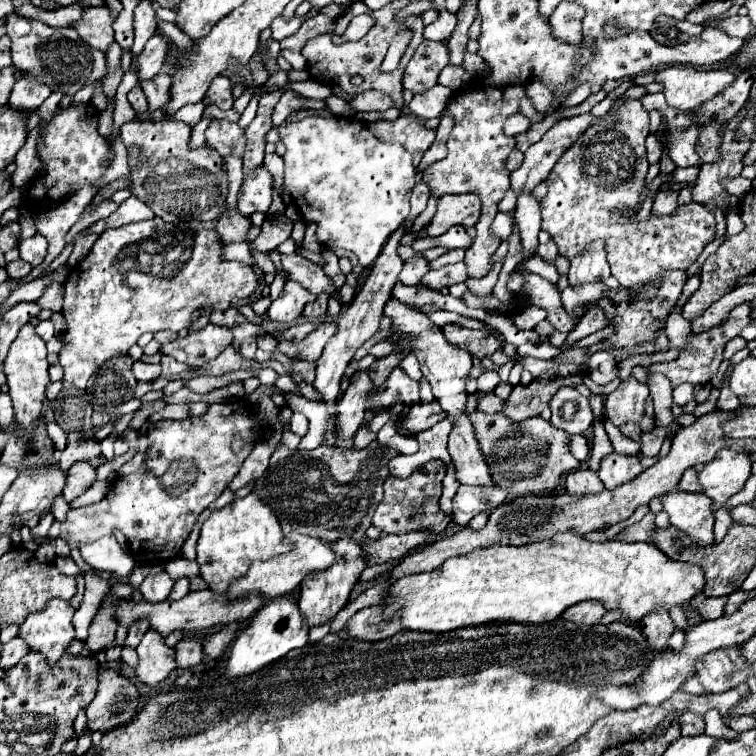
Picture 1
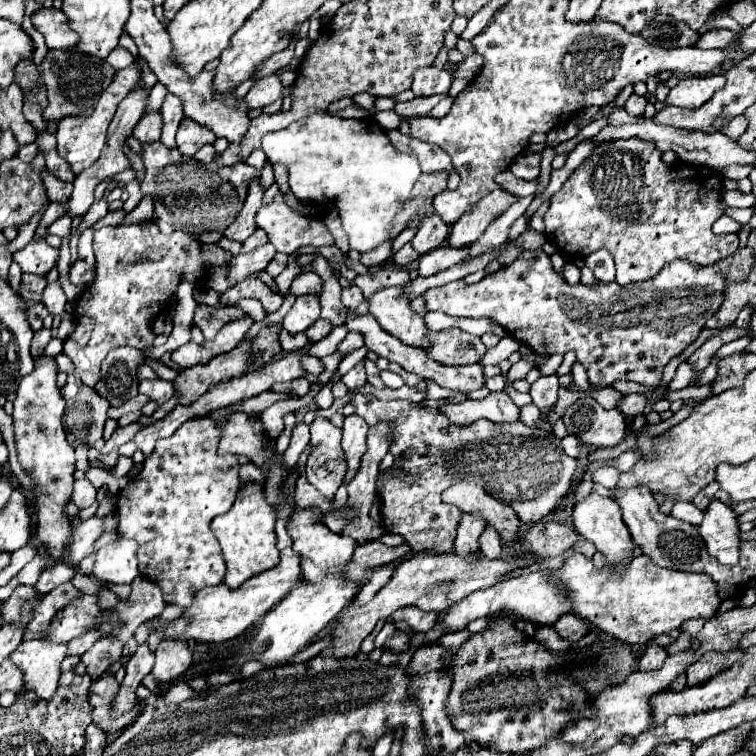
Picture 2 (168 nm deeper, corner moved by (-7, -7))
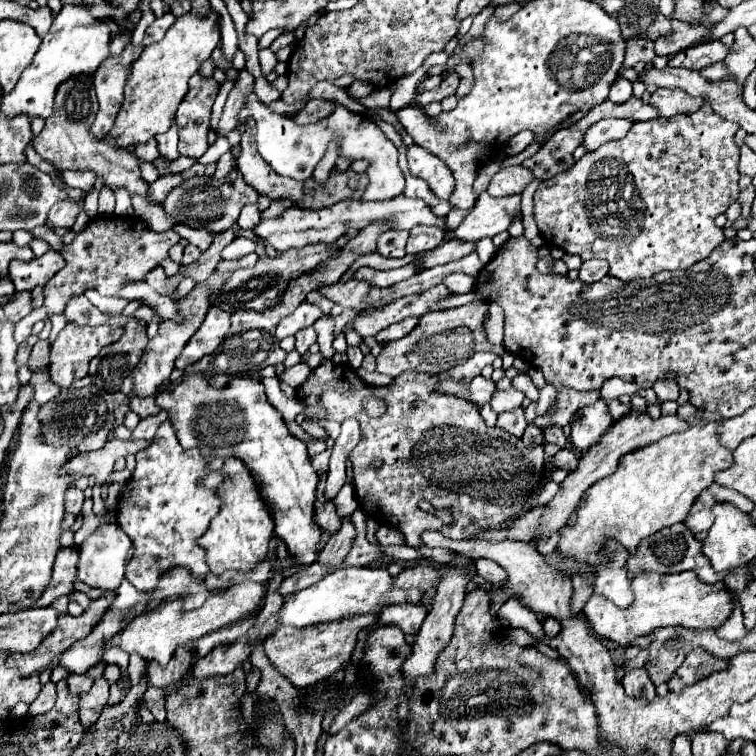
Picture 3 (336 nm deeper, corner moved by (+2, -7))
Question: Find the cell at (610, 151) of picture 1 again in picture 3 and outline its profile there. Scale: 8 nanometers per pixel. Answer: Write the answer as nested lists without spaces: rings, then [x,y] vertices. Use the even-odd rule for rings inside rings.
[[[703,103],[695,113],[681,113],[681,115],[673,115],[669,119],[659,117],[659,119],[649,119],[649,121],[643,121],[643,123],[635,123],[631,127],[631,131],[623,139],[609,141],[609,143],[601,145],[597,151],[589,151],[569,171],[553,177],[549,181],[543,181],[537,187],[537,191],[533,195],[533,201],[535,201],[533,217],[535,217],[535,223],[539,227],[539,231],[541,231],[541,237],[545,239],[545,245],[559,247],[559,249],[563,249],[565,253],[571,253],[571,255],[579,255],[583,261],[593,259],[593,257],[595,259],[605,259],[611,265],[611,275],[621,279],[621,281],[649,277],[649,275],[655,275],[659,271],[667,271],[667,269],[671,269],[671,271],[689,269],[697,261],[703,261],[705,257],[709,257],[709,253],[717,245],[721,245],[725,241],[723,229],[719,229],[715,225],[715,217],[725,213],[727,207],[733,205],[737,201],[737,195],[739,195],[739,185],[737,185],[737,181],[739,181],[739,171],[737,171],[739,147],[733,143],[733,137],[735,137],[737,129],[739,129],[737,123],[721,119],[711,109],[709,103]]]

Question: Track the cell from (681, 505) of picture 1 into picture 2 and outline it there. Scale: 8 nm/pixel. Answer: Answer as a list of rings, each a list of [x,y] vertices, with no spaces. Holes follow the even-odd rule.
[[[714,499],[698,529],[712,557],[724,565],[738,563],[738,515],[728,505]]]

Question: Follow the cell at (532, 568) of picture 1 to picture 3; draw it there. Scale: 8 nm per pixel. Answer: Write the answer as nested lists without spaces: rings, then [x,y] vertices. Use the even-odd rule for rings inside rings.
[[[693,571],[677,575],[641,573],[631,581],[631,589],[635,593],[635,603],[627,609],[617,607],[615,603],[597,593],[589,597],[583,609],[583,615],[599,637],[611,639],[623,647],[627,647],[635,637],[649,635],[659,627],[681,625],[689,629],[717,629],[729,619],[737,601],[723,581],[709,585],[697,579]]]

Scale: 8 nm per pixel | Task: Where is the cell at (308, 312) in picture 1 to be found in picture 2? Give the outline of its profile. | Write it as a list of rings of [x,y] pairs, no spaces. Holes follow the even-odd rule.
[[[316,319],[314,325],[306,329],[306,335],[308,335],[308,339],[310,339],[312,343],[316,343],[316,341],[320,341],[322,337],[326,337],[326,335],[330,333],[330,329],[332,329],[332,323],[330,323],[328,319]]]

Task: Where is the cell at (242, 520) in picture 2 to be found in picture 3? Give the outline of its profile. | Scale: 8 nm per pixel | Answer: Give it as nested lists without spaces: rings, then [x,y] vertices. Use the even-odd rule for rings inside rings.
[[[225,457],[223,467],[223,483],[215,489],[217,497],[223,499],[221,511],[211,521],[205,535],[197,539],[197,545],[207,553],[205,559],[213,575],[221,575],[225,569],[253,569],[265,559],[269,539],[273,535],[271,511],[265,507],[265,503],[261,503],[261,493],[257,491],[253,475],[249,475],[249,467],[245,467],[245,463],[241,463],[237,457]]]

